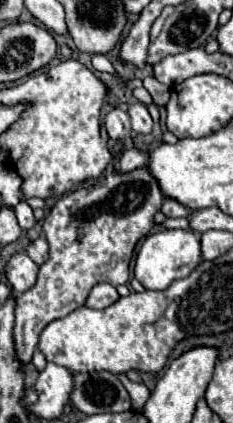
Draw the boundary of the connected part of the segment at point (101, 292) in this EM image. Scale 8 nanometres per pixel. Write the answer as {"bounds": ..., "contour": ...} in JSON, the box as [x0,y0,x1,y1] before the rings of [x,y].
{"bounds":[85,284,119,310],"contour":[[[97,284],[93,290],[91,290],[91,294],[87,296],[87,302],[85,302],[85,306],[87,308],[95,308],[95,310],[101,310],[101,308],[107,308],[107,306],[111,306],[113,302],[117,302],[119,300],[119,294],[117,294],[117,290],[111,286],[111,284]]]}

